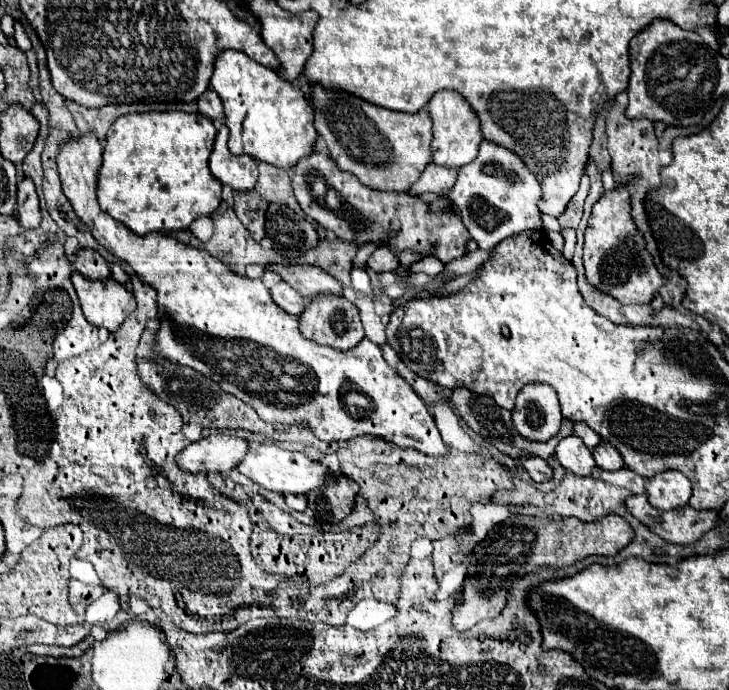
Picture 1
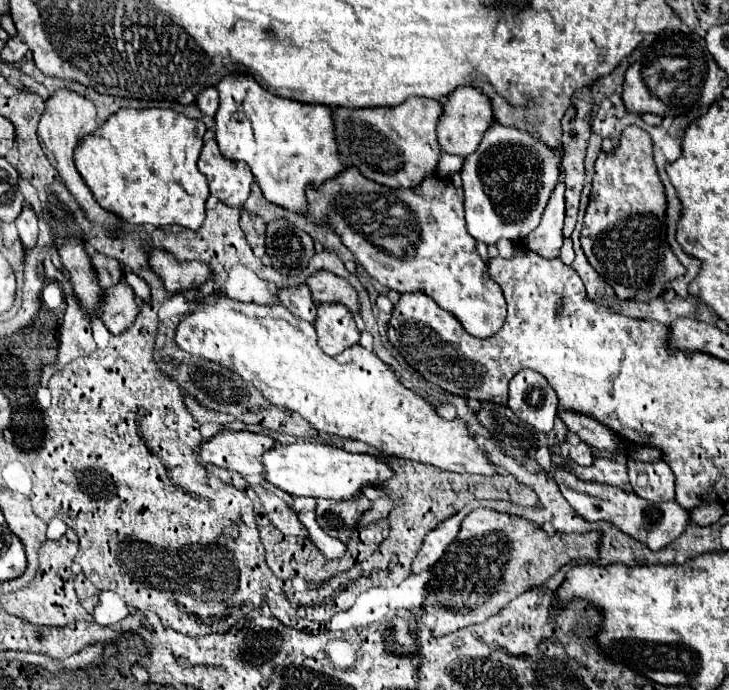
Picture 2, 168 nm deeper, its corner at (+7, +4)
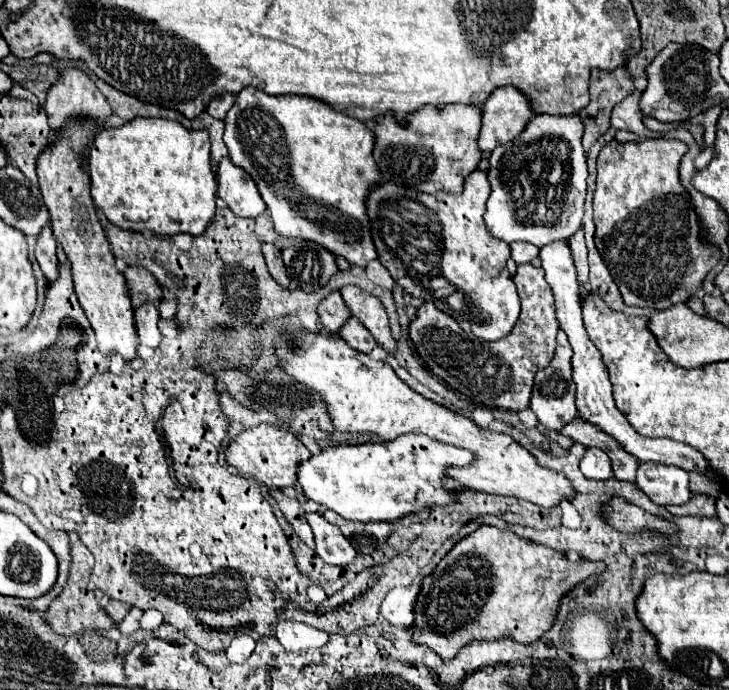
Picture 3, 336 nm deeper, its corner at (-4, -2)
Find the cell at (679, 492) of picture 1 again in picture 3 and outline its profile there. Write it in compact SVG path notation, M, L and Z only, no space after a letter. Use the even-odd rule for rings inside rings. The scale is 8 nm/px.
M642 462L638 466L636 484L654 504L668 506L688 502L688 472L676 466Z

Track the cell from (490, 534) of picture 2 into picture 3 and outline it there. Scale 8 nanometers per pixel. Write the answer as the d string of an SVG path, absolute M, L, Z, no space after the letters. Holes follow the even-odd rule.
M480 526L474 534L460 540L434 568L432 574L422 578L420 594L414 604L414 632L412 642L428 646L444 662L450 662L464 646L472 640L500 640L512 638L520 644L530 644L538 640L546 630L552 628L556 612L560 610L562 598L582 580L592 574L604 572L602 562L578 560L570 562L560 552L528 542L516 534L502 532L492 526Z

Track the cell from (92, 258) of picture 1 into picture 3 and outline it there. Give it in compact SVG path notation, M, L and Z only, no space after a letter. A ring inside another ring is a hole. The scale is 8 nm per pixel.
M130 266L124 270L124 276L130 286L130 296L132 296L132 306L138 308L144 302L160 302L162 296L162 286L158 284L156 278L146 268Z

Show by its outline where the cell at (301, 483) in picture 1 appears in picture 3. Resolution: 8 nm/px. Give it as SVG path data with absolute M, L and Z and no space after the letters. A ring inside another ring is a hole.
M402 434L396 440L380 440L358 446L332 446L324 448L318 456L312 456L308 462L300 464L298 484L306 498L328 506L336 514L354 522L394 522L404 516L416 514L418 510L430 510L432 506L446 506L456 502L456 490L446 488L444 480L448 478L448 468L464 468L476 460L476 454L464 448L456 448L438 440L432 440L424 434Z

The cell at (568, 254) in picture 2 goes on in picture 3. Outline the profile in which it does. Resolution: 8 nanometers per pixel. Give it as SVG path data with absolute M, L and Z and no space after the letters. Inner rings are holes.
M562 330L558 332L556 342L558 342L556 352L554 352L554 356L550 360L550 364L554 364L556 368L548 366L548 368L536 372L534 390L532 390L532 398L530 398L530 408L534 410L538 420L550 430L562 430L570 420L576 418L576 404L574 404L576 384L572 380L572 364L570 364L572 346L570 346L570 342L568 342L568 338L566 338L566 334Z

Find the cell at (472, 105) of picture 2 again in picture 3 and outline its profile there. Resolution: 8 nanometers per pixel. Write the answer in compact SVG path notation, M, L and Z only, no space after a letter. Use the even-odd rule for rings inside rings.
M504 86L492 92L482 106L482 130L478 138L480 150L488 152L516 138L534 116L532 104L524 92L514 86Z

